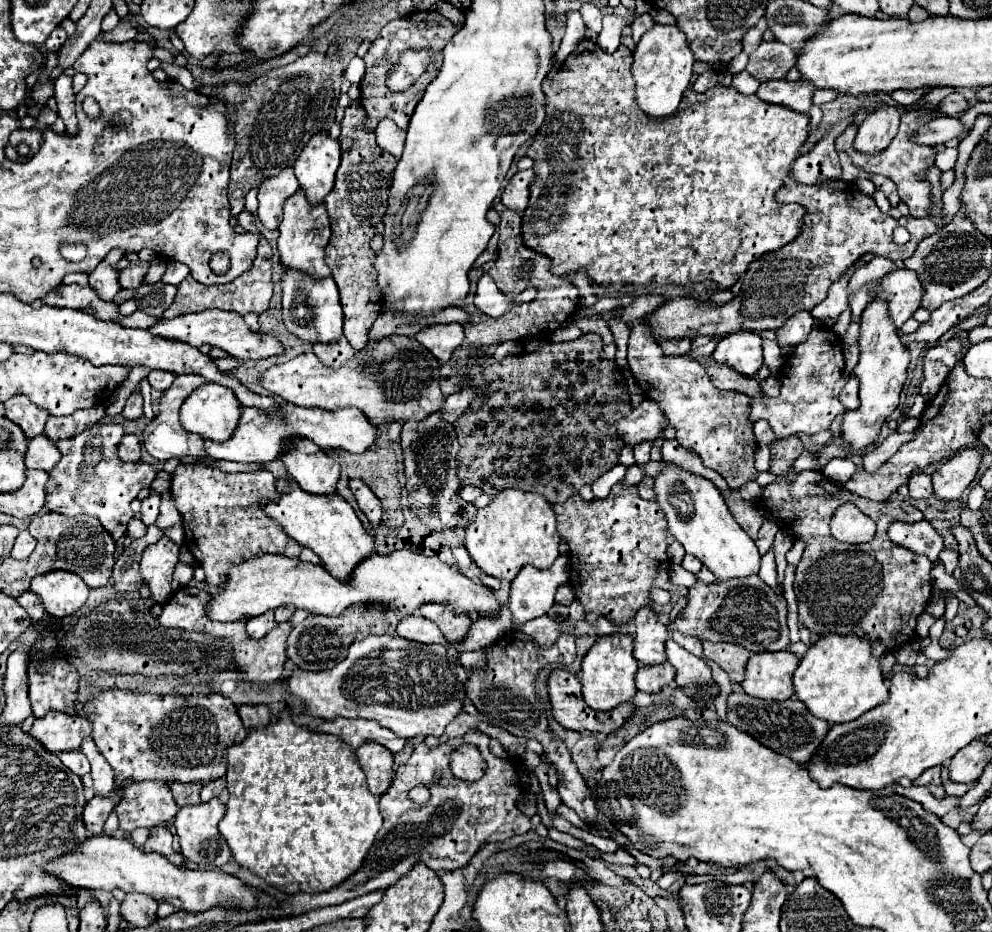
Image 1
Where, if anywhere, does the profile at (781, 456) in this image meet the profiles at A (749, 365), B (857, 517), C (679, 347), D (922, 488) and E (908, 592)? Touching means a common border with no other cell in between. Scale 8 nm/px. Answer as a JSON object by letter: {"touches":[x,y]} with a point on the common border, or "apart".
{"A":"apart","B":"apart","C":"apart","D":"apart","E":{"touches":[786,475]}}

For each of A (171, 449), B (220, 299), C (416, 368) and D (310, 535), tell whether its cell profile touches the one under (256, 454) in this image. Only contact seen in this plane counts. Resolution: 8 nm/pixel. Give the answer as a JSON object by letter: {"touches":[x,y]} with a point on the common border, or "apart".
{"A":{"touches":[205,448]},"B":"apart","C":{"touches":[335,409]},"D":"apart"}

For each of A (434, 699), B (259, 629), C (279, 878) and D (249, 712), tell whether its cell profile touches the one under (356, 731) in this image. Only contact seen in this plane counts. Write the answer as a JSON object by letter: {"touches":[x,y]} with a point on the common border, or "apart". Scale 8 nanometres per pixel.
{"A":{"touches":[368,719]},"B":"apart","C":{"touches":[340,738]},"D":"apart"}

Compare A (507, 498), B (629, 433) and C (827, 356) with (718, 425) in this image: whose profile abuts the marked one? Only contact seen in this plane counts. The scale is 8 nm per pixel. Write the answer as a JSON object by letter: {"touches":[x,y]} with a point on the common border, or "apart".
{"A":"apart","B":{"touches":[658,407]},"C":{"touches":[750,411]}}

